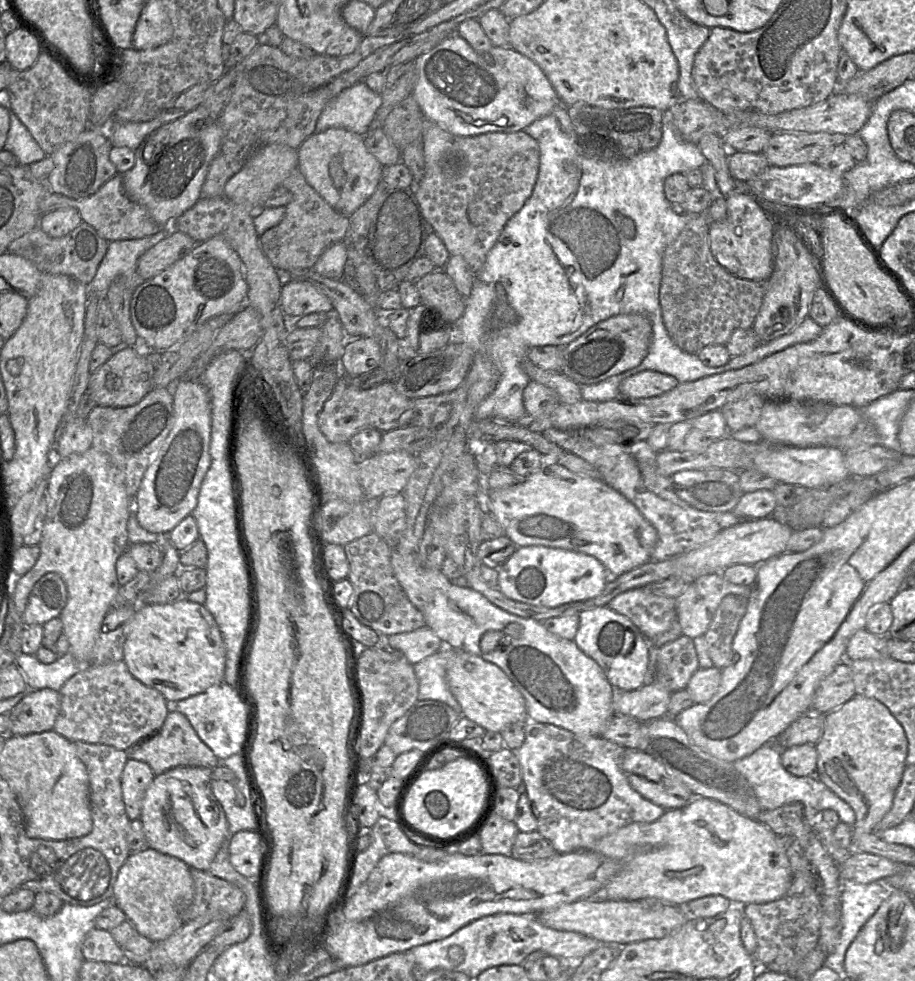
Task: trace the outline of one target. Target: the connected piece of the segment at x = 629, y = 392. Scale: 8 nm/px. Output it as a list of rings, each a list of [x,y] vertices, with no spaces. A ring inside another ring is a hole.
[[[644,370],[624,379],[619,385],[621,395],[634,398],[660,396],[680,382],[673,377],[654,370]]]

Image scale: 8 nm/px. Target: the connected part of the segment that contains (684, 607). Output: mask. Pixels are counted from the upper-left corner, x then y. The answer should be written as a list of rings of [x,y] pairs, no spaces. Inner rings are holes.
[[[721,573],[705,575],[690,582],[675,599],[682,634],[692,639],[704,636],[725,596],[733,594],[748,598],[750,593],[751,585],[732,584]]]

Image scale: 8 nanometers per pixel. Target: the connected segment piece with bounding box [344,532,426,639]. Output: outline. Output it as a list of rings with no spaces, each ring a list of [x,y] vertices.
[[[371,532],[344,545],[344,550],[349,562],[348,580],[353,587],[348,609],[361,624],[371,628],[384,639],[426,626],[423,614],[407,598],[394,575],[391,566],[393,548],[386,541]]]

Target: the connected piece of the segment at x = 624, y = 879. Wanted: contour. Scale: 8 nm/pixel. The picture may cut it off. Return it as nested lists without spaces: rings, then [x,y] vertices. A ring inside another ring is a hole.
[[[694,796],[686,806],[666,810],[652,823],[631,823],[597,841],[591,850],[616,860],[621,869],[592,898],[605,901],[657,899],[680,907],[710,895],[722,895],[732,903],[743,905],[778,900],[791,885],[792,870],[786,850],[777,846],[775,835],[766,825],[740,815],[717,800]]]

